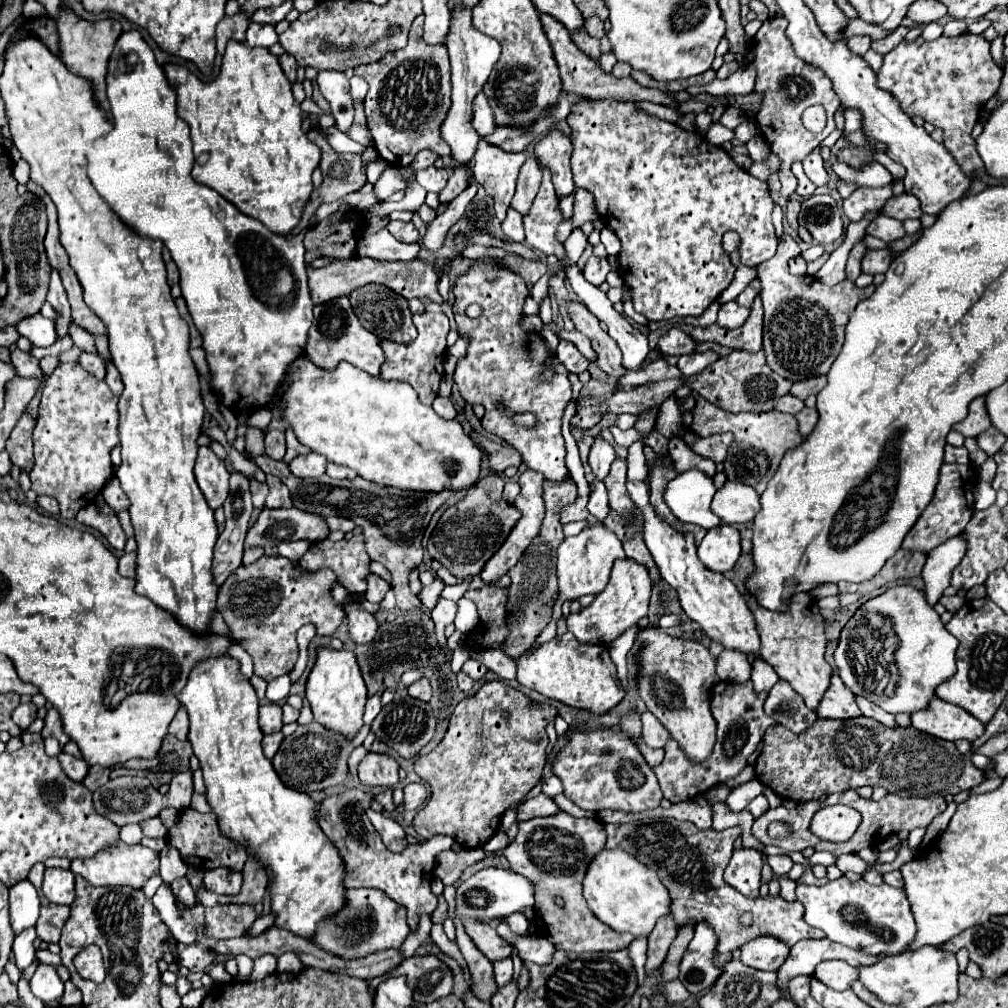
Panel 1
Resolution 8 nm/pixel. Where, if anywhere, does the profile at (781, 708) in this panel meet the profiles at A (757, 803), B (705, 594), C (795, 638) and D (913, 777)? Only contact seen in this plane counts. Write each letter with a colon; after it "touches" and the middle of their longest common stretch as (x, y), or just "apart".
A: apart
B: apart
C: touches (798, 694)
D: touches (796, 732)

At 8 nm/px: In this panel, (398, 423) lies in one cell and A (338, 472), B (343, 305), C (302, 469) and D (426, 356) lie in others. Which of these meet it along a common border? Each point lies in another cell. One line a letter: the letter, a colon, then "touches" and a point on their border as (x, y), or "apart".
A: touches (345, 466)
B: touches (338, 364)
C: touches (321, 454)
D: touches (407, 384)

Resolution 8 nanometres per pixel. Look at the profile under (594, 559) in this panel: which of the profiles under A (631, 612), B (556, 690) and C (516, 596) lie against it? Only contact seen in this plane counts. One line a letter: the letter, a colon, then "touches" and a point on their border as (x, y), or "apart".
A: touches (610, 574)
B: touches (542, 644)
C: touches (557, 594)

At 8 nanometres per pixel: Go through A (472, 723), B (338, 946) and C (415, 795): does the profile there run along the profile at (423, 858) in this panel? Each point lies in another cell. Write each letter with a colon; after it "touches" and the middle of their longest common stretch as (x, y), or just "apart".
A: touches (439, 835)
B: touches (389, 898)
C: apart

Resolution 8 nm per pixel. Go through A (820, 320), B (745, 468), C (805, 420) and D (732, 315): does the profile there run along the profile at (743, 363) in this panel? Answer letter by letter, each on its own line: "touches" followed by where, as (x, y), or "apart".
A: touches (774, 370)
B: touches (728, 410)
C: apart
D: apart

